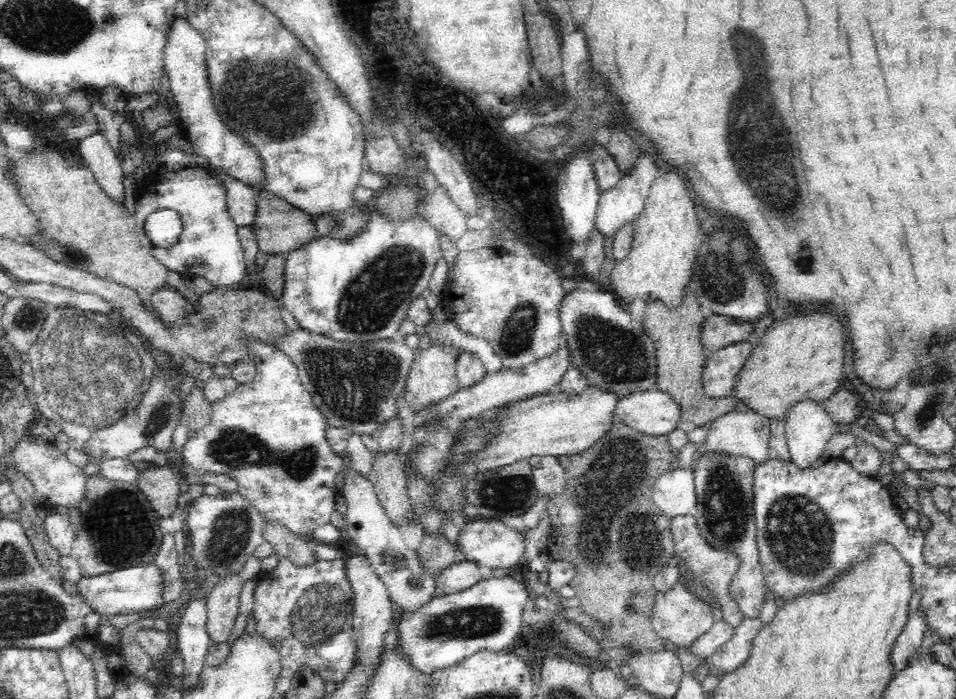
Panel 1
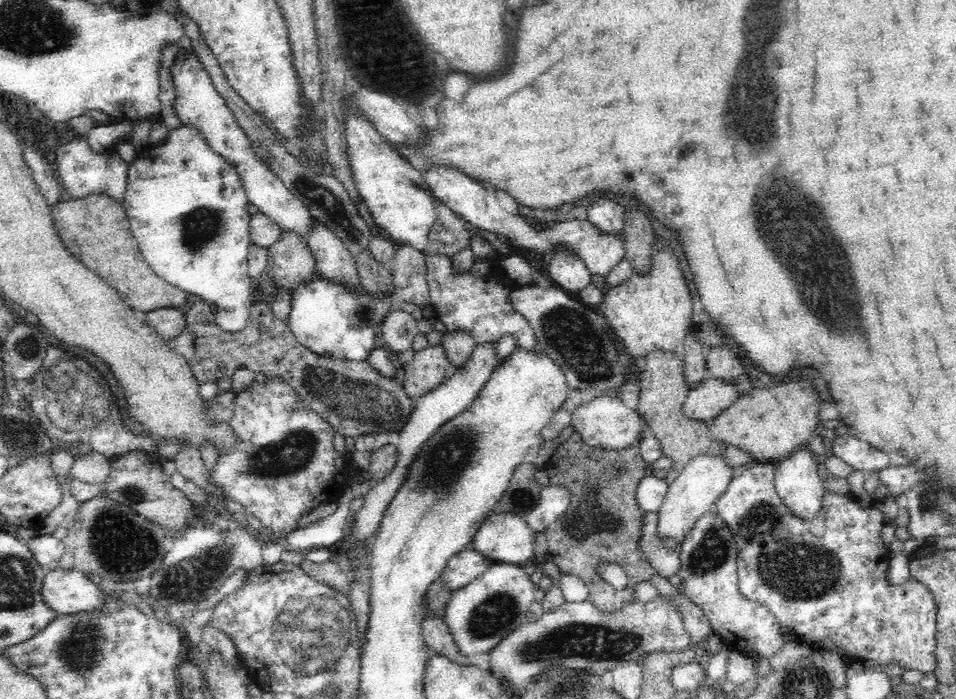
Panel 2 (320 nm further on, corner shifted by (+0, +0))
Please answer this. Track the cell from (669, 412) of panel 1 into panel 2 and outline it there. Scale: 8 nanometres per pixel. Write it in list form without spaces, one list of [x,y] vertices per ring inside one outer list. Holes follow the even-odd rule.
[[[598,396],[588,402],[582,401],[574,410],[571,418],[574,430],[582,434],[584,441],[594,447],[621,449],[632,445],[638,445],[644,436],[646,417],[635,408],[628,408],[616,396]]]

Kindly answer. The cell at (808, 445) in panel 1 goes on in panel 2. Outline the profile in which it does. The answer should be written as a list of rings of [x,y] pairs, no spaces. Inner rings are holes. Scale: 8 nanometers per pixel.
[[[804,444],[776,462],[775,489],[796,515],[813,517],[820,508],[824,492],[818,472],[820,460]]]

